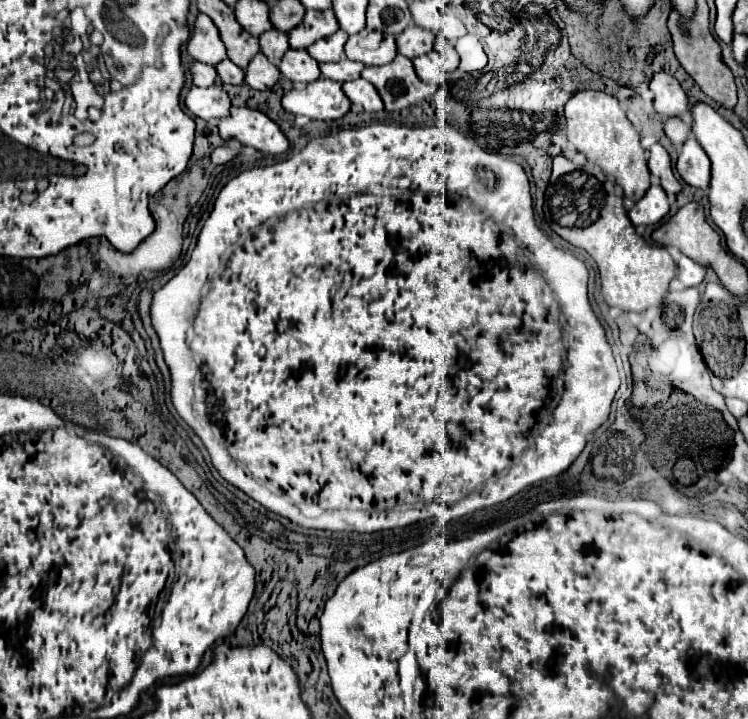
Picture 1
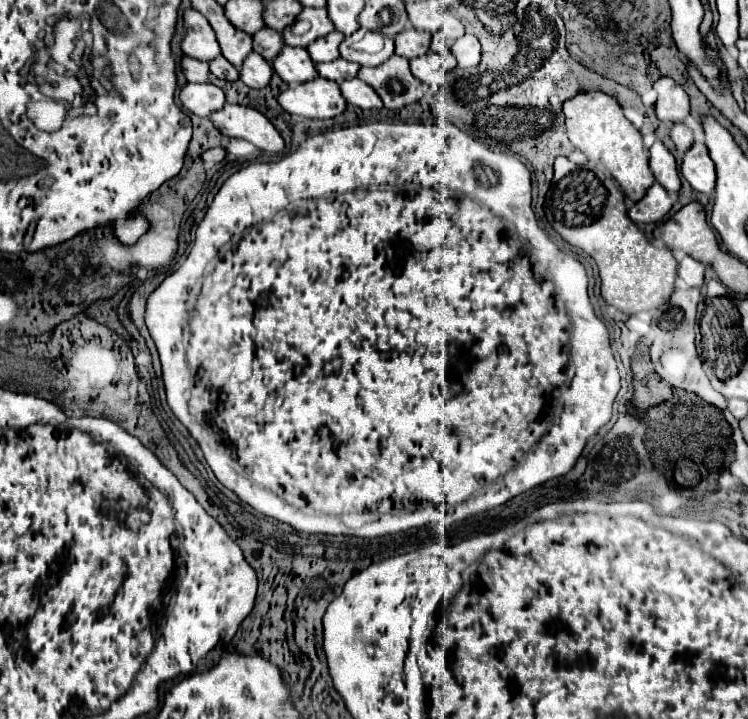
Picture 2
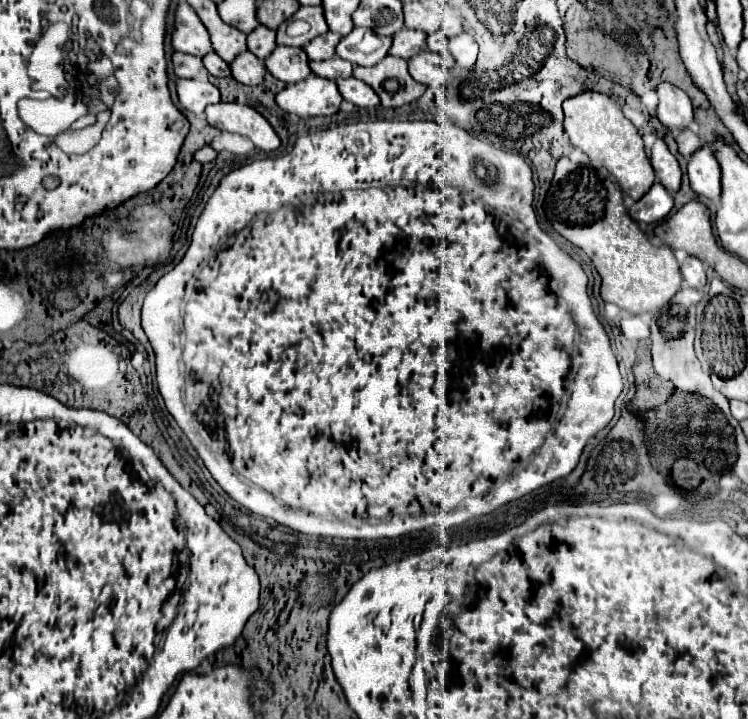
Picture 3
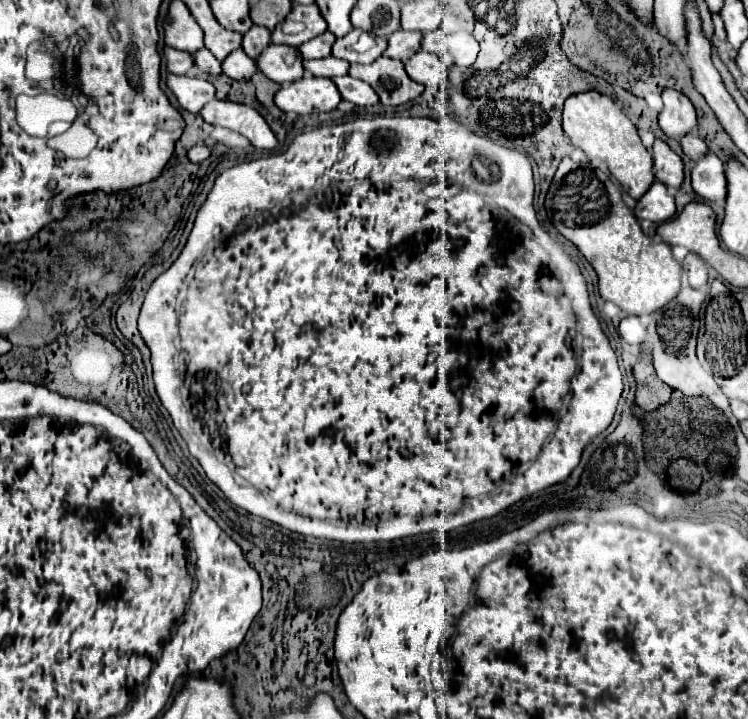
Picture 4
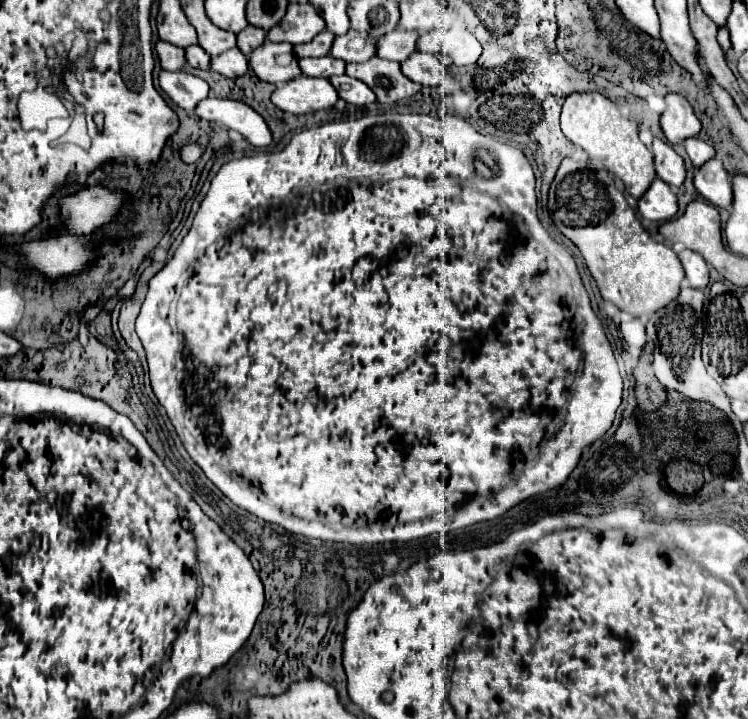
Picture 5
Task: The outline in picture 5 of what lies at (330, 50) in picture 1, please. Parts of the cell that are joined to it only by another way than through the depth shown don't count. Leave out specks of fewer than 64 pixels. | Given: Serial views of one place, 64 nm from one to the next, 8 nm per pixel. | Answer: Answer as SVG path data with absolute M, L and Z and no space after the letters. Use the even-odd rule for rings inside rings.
M322 30L318 36L314 36L314 40L306 42L306 44L296 44L294 46L294 54L296 58L306 58L306 56L324 56L330 52L330 46L334 42L332 32Z

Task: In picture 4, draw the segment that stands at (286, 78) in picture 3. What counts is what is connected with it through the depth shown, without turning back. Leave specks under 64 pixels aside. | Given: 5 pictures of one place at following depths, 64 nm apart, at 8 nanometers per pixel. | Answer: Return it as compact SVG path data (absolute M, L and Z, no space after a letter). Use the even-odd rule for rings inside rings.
M270 44L266 46L266 50L256 58L256 66L258 70L268 76L272 82L294 82L298 78L304 76L304 68L302 68L302 58L296 58L297 50L292 46L278 46L278 44ZM282 57L284 60L282 60ZM296 61L296 62L295 62ZM284 62L286 64L284 64ZM289 63L293 63L288 66Z

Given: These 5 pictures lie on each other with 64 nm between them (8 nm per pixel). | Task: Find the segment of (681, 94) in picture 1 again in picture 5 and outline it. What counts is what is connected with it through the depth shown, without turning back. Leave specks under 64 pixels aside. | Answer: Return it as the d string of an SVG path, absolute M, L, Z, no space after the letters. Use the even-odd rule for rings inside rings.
M668 94L666 96L666 112L660 118L662 132L668 138L670 144L682 144L688 138L694 138L700 134L700 120L692 112L692 106L684 100L684 96Z

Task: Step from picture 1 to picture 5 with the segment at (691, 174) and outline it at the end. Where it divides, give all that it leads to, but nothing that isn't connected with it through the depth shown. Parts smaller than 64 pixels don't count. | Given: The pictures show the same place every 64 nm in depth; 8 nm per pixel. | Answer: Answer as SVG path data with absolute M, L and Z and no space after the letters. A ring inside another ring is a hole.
M718 158L706 162L702 168L696 170L694 184L696 184L698 192L704 198L708 198L708 202L712 202L718 208L730 210L730 206L732 206L732 180Z

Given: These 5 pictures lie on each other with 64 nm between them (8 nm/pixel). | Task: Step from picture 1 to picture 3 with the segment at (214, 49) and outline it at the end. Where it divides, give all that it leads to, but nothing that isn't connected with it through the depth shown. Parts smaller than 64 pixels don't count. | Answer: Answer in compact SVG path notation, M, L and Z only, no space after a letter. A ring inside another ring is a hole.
M180 2L174 14L174 32L172 32L172 48L178 52L186 52L202 58L212 52L212 44L208 40L208 30L200 24L200 18L186 2Z

